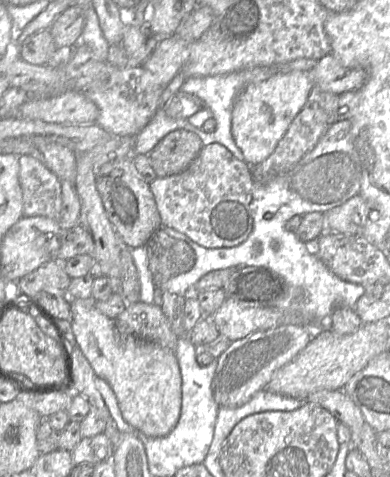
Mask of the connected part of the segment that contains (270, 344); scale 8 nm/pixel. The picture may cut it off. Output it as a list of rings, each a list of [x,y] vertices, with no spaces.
[[[281,325],[256,331],[230,343],[217,358],[212,380],[213,397],[219,407],[236,408],[248,402],[254,394],[264,390],[275,371],[292,361],[312,340],[317,327]]]

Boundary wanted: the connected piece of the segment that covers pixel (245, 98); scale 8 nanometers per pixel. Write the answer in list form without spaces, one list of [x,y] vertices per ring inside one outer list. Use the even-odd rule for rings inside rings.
[[[295,70],[276,73],[264,81],[249,84],[238,95],[232,111],[231,133],[247,164],[254,166],[272,154],[306,104],[313,86],[311,73]]]

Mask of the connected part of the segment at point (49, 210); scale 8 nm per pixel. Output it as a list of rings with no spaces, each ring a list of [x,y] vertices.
[[[31,155],[19,157],[19,183],[23,194],[23,216],[59,219],[62,208],[61,182]]]

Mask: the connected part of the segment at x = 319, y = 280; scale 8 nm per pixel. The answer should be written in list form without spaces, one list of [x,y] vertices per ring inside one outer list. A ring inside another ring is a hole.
[[[349,119],[339,121],[335,124],[330,125],[329,129],[326,131],[326,133],[319,139],[318,143],[315,145],[315,147],[308,153],[306,153],[295,165],[293,165],[289,170],[287,170],[284,173],[278,174],[273,176],[272,178],[268,179],[264,182],[258,182],[253,180],[252,183],[252,202],[251,202],[251,215],[253,218],[253,228],[252,232],[248,236],[248,238],[242,242],[241,244],[229,247],[229,248],[205,248],[197,243],[195,243],[193,240],[191,240],[187,235],[174,230],[173,228],[162,226],[162,228],[158,229],[156,232],[153,233],[153,235],[149,238],[145,246],[140,246],[137,248],[132,248],[132,258],[135,264],[135,267],[137,269],[138,278],[140,282],[140,301],[147,303],[147,304],[156,304],[157,306],[162,306],[163,301],[163,294],[165,292],[168,292],[170,294],[177,294],[183,297],[186,297],[190,295],[192,292],[192,287],[206,274],[216,271],[216,270],[222,270],[226,268],[231,267],[241,267],[241,266],[262,266],[266,267],[275,273],[277,273],[284,281],[285,285],[288,288],[288,295],[286,297],[286,293],[284,295],[284,299],[278,303],[277,308],[282,308],[285,310],[292,310],[299,309],[300,315],[303,316],[305,319],[308,319],[308,322],[317,323],[318,325],[325,326],[325,322],[328,322],[328,328],[329,328],[329,318],[333,312],[333,310],[336,307],[339,306],[346,306],[352,309],[355,309],[356,303],[358,299],[364,295],[365,290],[364,287],[360,284],[355,284],[351,282],[347,282],[336,276],[334,273],[332,273],[326,265],[317,257],[315,252],[311,249],[310,244],[306,244],[302,242],[294,232],[290,232],[286,229],[286,223],[290,218],[296,215],[303,216],[305,214],[311,213],[311,212],[321,212],[325,213],[335,207],[338,207],[342,204],[344,204],[346,201],[351,199],[353,196],[357,195],[360,191],[360,185],[361,185],[361,178],[362,178],[362,165],[361,160],[358,152],[356,151],[352,139],[351,139],[351,122]]]

